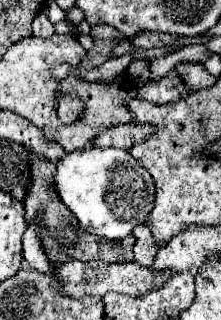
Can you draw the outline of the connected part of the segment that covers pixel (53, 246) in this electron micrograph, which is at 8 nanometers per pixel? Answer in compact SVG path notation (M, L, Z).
M29 152L29 172L31 172L31 186L25 194L23 206L25 206L25 222L33 224L37 216L41 216L39 222L39 236L43 244L43 252L53 264L63 264L67 260L103 260L103 262L131 262L133 260L133 236L127 236L125 240L105 240L97 238L85 230L81 230L75 224L75 216L63 206L59 200L55 188L53 188L53 164L47 160L41 160L33 152Z

